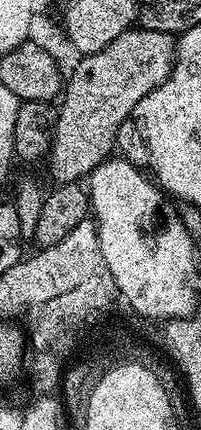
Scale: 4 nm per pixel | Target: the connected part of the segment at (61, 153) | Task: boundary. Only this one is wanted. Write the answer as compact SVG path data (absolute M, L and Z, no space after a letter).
M132 29L121 33L121 37L117 37L117 41L107 45L105 49L92 55L84 55L78 60L80 63L72 69L71 75L69 71L69 78L57 107L55 133L49 152L51 175L56 184L86 180L91 171L97 169L97 165L112 158L117 147L118 130L135 115L135 106L170 77L171 70L175 68L176 54L177 39L174 34Z

